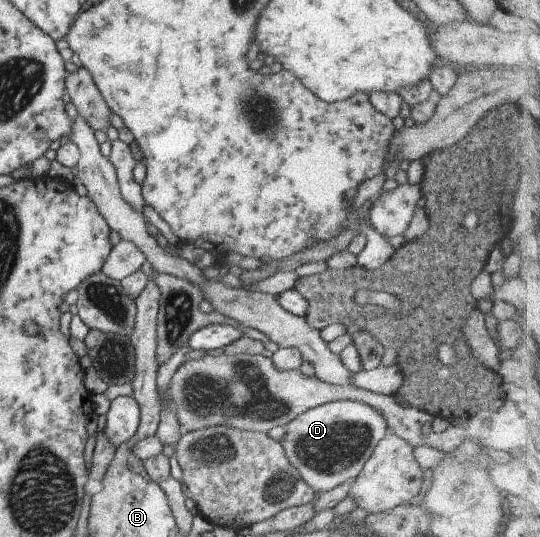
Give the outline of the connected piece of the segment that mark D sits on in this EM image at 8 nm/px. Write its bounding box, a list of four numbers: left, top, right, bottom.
[278,400,386,492]

